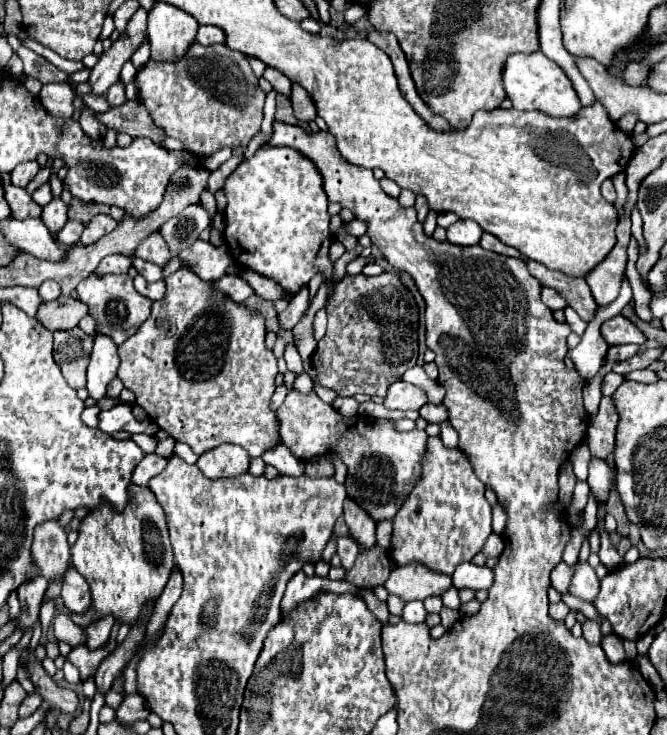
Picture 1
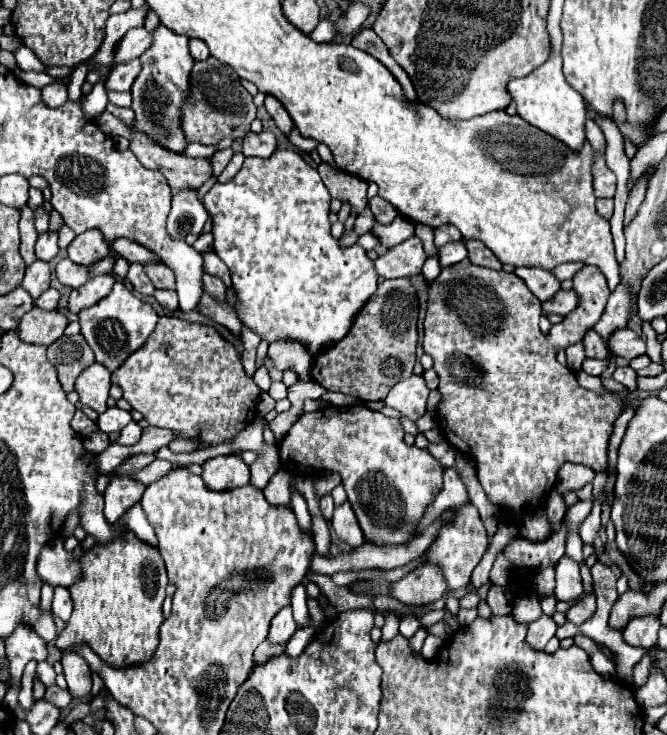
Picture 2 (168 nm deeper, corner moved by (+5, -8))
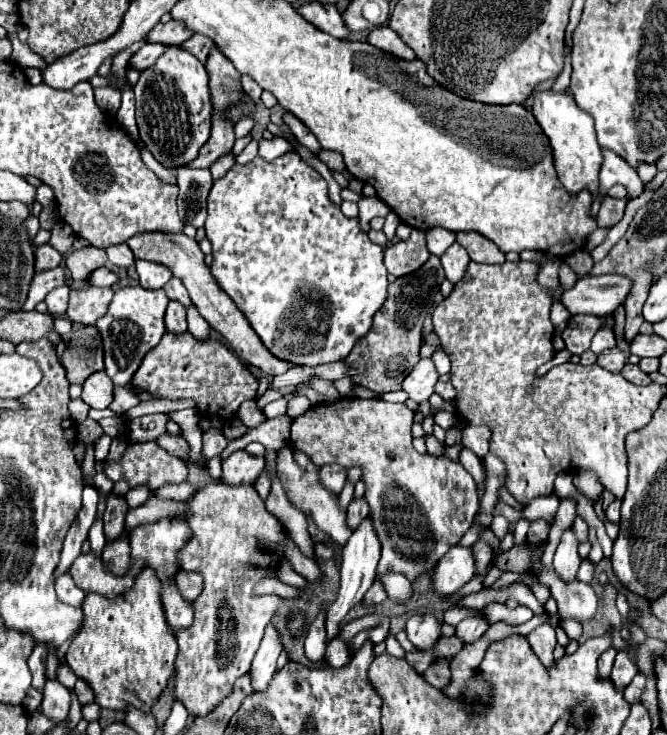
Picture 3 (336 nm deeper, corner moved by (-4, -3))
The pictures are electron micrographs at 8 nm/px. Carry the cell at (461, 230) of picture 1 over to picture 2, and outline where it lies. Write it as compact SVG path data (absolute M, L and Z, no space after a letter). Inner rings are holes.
M458 240L458 242L450 242L446 246L440 248L440 254L438 254L438 260L440 260L440 266L446 268L446 266L452 266L452 264L458 264L466 258L466 250L464 250L464 244Z

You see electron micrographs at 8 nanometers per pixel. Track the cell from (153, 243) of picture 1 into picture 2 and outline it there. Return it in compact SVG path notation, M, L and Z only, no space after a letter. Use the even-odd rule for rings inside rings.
M148 264L146 268L146 274L150 276L152 284L160 290L176 290L176 278L174 278L174 272L166 266L166 264Z

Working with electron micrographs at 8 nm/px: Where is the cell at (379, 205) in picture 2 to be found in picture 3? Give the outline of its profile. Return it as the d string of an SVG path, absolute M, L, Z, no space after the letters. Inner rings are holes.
M393 211L385 217L385 227L383 227L383 231L385 231L385 235L387 235L389 241L393 241L393 237L395 237L395 229L397 229L399 223L401 223L401 219L399 219Z

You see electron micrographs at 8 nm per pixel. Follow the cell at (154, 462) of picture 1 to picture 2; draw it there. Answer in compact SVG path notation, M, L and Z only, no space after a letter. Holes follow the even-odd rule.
M116 476L104 492L104 518L110 524L118 522L120 516L142 498L144 490L146 490L144 484L128 478L128 476L126 478Z

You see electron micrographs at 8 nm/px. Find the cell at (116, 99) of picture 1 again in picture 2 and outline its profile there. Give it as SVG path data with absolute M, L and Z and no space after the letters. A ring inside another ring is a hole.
M130 60L126 64L116 64L110 70L110 78L106 82L108 90L116 90L116 92L124 92L132 86L132 80L138 76L140 72L140 60Z

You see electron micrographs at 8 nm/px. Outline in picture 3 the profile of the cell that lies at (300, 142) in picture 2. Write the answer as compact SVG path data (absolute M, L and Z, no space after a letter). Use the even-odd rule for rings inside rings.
M321 149L321 151L317 153L317 157L319 157L319 159L321 159L329 169L333 169L333 171L343 171L343 169L345 169L343 157L341 157L341 153L337 153L337 151Z

